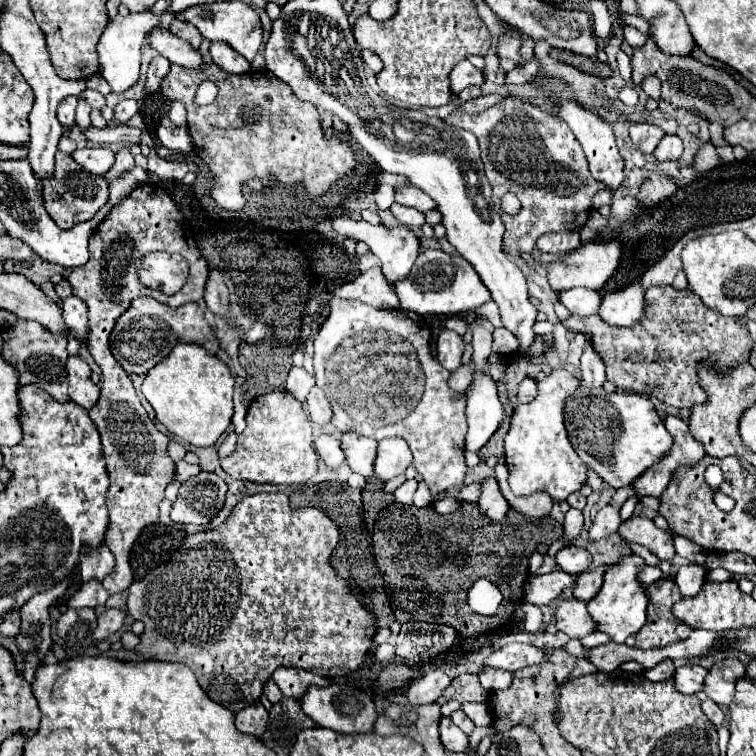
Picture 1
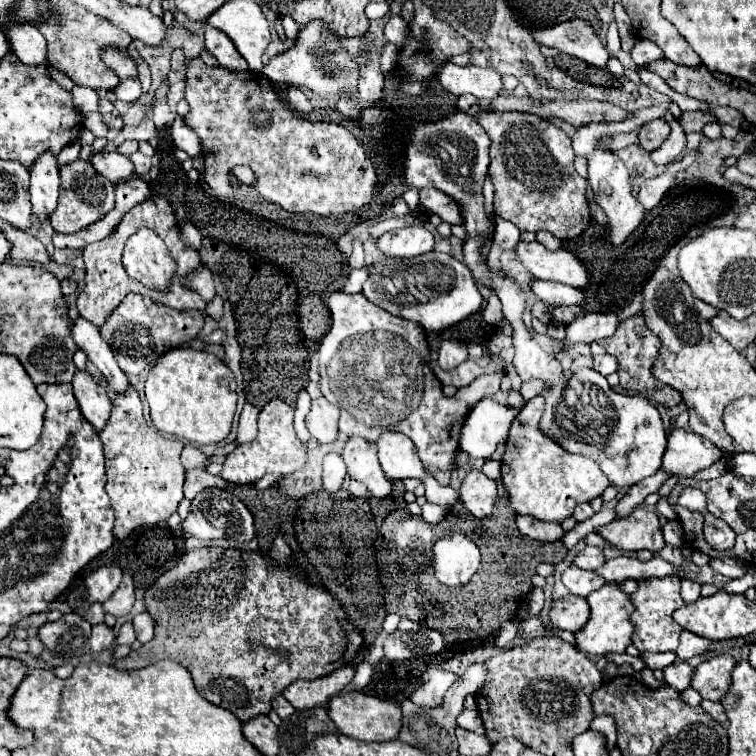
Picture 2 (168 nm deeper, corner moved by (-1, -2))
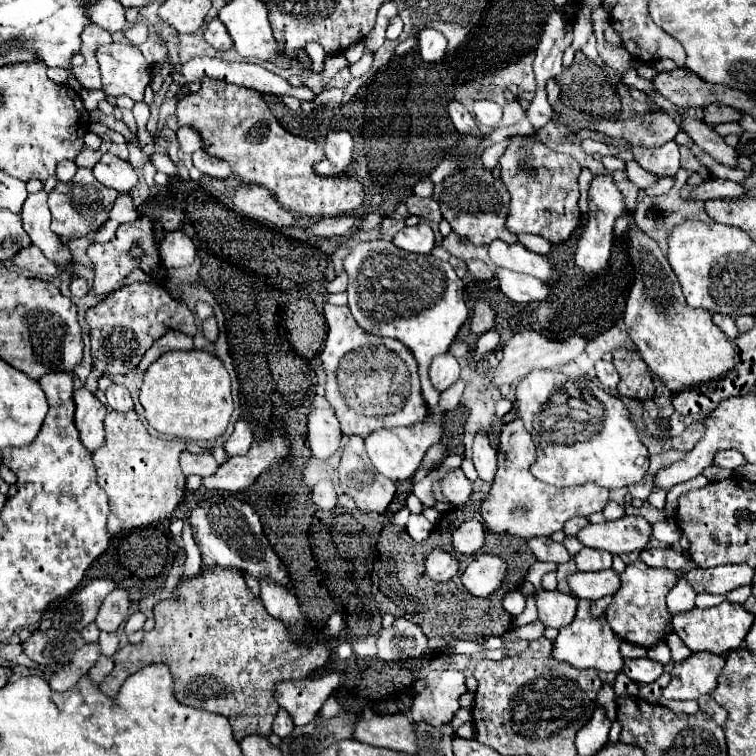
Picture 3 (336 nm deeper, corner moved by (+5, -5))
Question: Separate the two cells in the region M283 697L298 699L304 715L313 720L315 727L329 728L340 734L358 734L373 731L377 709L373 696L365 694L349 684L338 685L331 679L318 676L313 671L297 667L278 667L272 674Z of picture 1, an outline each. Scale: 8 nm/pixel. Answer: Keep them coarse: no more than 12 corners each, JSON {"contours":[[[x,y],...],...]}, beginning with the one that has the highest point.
{"contours":[[[278,667],[271,678],[283,697],[301,698],[331,679],[297,667]],[[349,684],[311,685],[298,698],[315,727],[373,731],[373,696]]]}

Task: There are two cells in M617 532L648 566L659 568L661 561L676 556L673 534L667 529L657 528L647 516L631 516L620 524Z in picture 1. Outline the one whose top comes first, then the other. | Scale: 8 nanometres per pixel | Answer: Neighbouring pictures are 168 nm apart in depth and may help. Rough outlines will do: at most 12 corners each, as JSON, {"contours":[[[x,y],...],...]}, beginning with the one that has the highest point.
{"contours":[[[631,516],[617,532],[661,561],[676,556],[673,534],[647,516]],[[629,543],[634,554],[643,558],[646,565],[659,568],[661,559],[641,546]]]}

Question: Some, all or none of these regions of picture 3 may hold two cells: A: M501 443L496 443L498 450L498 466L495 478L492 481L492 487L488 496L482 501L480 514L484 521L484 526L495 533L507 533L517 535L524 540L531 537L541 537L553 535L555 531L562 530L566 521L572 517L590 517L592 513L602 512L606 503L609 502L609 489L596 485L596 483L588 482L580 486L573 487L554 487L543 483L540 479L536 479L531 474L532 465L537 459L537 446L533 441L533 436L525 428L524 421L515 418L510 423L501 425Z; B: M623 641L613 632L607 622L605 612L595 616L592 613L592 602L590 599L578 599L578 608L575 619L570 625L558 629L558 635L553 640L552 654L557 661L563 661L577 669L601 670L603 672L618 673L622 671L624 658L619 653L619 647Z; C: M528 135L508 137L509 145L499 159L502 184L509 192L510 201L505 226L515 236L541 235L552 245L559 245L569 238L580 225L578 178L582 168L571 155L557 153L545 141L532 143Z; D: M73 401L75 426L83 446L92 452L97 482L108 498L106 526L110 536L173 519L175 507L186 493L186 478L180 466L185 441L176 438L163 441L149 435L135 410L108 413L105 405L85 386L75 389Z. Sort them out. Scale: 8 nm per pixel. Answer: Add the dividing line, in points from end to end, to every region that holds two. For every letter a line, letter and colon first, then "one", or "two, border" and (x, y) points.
A: one
B: one
C: one
D: two, border (107, 413), (103, 417), (104, 440), (92, 452)

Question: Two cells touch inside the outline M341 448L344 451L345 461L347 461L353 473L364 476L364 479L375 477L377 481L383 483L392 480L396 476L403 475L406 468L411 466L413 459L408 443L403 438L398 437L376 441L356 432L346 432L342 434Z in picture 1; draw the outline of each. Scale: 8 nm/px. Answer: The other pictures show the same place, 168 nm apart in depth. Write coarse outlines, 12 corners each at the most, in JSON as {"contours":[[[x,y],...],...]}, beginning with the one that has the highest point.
{"contours":[[[342,434],[341,448],[353,473],[373,477],[379,441]],[[403,438],[379,441],[373,477],[383,483],[403,475],[412,451]]]}

